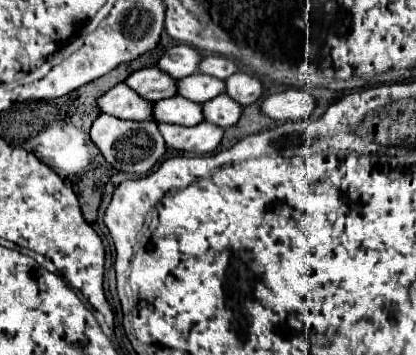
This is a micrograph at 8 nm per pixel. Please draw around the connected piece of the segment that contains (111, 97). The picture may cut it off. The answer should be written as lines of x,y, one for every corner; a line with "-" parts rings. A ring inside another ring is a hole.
119,84
101,94
95,104
101,112
107,112
115,118
123,120
153,120
151,118
151,102
145,102
145,98
139,98
129,86

